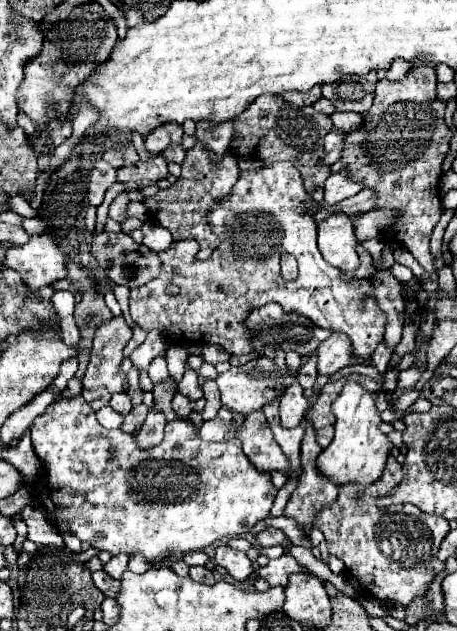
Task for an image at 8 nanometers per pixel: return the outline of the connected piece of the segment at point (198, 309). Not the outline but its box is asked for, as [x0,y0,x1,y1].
[129,161,387,361]

